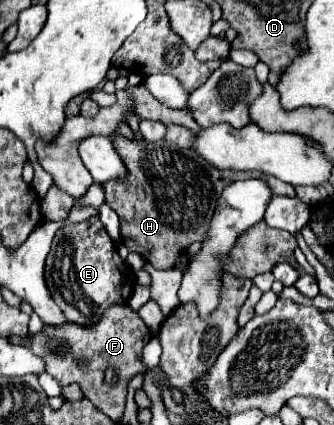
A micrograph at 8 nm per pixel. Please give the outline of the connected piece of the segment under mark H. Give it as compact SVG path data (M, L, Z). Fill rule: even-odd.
M117 136L113 138L113 146L129 170L129 180L103 184L105 202L117 212L121 220L121 236L127 250L139 252L153 268L159 270L173 268L175 258L191 242L201 242L225 184L259 176L279 196L295 196L293 186L287 186L273 176L261 172L217 170L193 150L179 148L177 144L171 144L167 140L147 142Z

